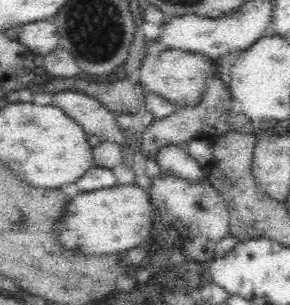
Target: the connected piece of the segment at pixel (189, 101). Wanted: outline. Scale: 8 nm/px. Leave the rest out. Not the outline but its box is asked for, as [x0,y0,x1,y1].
[140,49,214,107]

